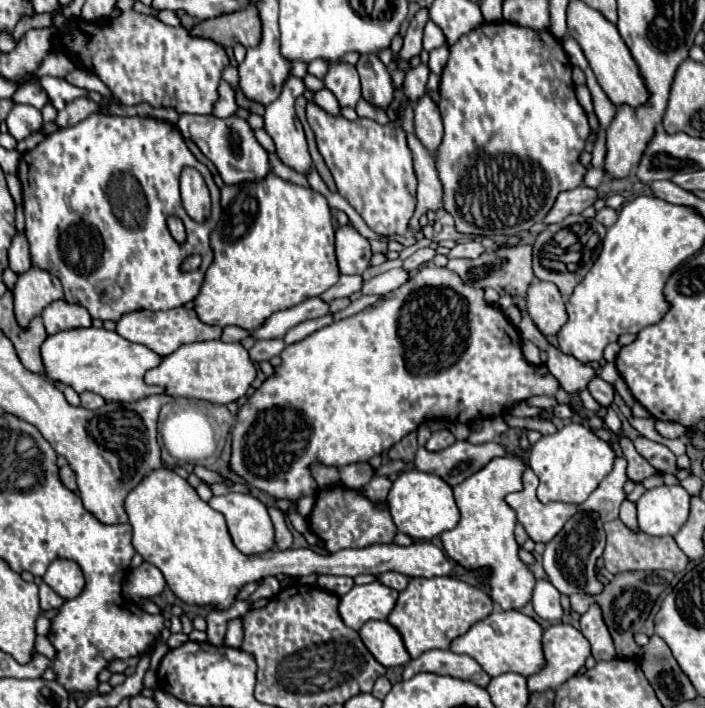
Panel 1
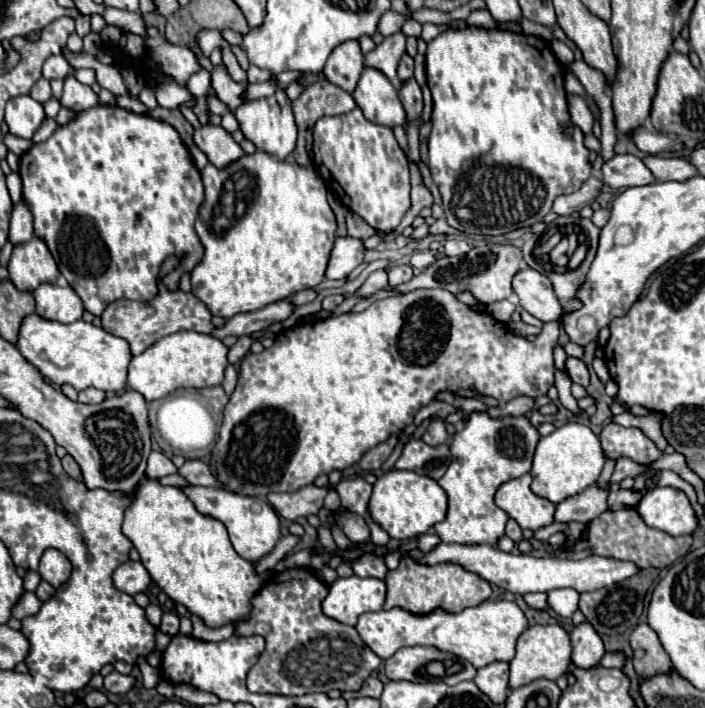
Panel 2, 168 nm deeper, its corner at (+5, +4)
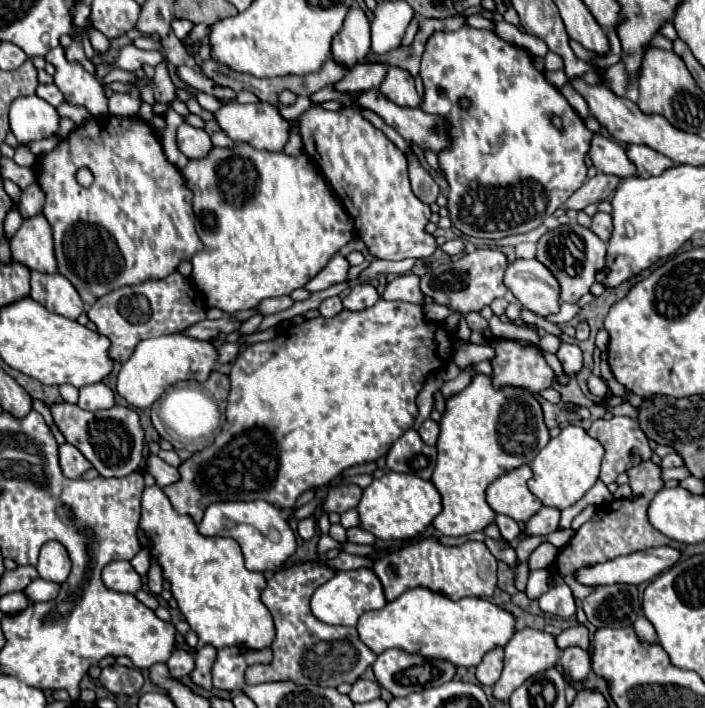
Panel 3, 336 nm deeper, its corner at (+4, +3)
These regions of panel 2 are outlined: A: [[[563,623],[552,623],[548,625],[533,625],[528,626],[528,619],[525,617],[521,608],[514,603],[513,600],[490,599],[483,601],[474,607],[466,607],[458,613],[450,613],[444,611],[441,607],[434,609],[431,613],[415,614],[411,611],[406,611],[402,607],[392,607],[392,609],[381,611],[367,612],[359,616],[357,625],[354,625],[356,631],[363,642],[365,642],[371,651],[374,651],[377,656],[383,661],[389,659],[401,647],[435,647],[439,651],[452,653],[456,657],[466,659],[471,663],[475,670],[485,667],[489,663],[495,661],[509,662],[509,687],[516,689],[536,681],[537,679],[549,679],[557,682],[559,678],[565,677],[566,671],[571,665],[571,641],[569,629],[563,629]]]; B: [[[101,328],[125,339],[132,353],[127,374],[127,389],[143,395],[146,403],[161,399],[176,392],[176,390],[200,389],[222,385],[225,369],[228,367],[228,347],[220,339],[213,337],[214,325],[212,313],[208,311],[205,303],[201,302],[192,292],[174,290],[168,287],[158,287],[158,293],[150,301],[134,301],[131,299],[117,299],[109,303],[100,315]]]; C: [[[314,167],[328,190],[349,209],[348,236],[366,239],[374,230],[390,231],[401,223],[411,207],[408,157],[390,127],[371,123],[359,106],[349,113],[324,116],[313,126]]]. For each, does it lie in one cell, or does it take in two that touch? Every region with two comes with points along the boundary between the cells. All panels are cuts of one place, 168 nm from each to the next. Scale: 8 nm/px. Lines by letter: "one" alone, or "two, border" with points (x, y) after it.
A: two, border (527, 625), (516, 639), (515, 652), (510, 661)
B: two, border (209, 334), (196, 330), (179, 330), (158, 338), (141, 352), (132, 356)
C: two, border (349, 212), (351, 211), (360, 216), (374, 229)

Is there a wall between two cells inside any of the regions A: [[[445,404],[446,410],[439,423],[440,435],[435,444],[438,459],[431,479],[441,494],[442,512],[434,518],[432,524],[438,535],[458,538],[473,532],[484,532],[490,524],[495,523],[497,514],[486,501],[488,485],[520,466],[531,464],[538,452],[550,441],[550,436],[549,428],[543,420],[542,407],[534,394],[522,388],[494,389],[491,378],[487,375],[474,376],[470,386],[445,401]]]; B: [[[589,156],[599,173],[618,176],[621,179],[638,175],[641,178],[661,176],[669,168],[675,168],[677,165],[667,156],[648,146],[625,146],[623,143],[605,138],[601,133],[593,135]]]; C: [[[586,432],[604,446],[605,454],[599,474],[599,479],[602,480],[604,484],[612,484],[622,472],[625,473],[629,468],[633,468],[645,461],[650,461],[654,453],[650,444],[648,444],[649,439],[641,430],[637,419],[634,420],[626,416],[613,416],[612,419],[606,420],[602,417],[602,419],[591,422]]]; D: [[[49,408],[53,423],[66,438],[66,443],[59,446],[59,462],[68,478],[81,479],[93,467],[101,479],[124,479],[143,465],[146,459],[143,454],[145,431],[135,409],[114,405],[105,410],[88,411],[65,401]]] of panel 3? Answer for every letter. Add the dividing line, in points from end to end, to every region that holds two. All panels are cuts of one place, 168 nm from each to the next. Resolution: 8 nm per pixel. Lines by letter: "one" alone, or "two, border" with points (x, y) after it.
A: one
B: two, border (626, 146), (627, 157), (635, 166), (638, 174)
C: one
D: two, border (66, 443), (74, 446), (93, 466)

